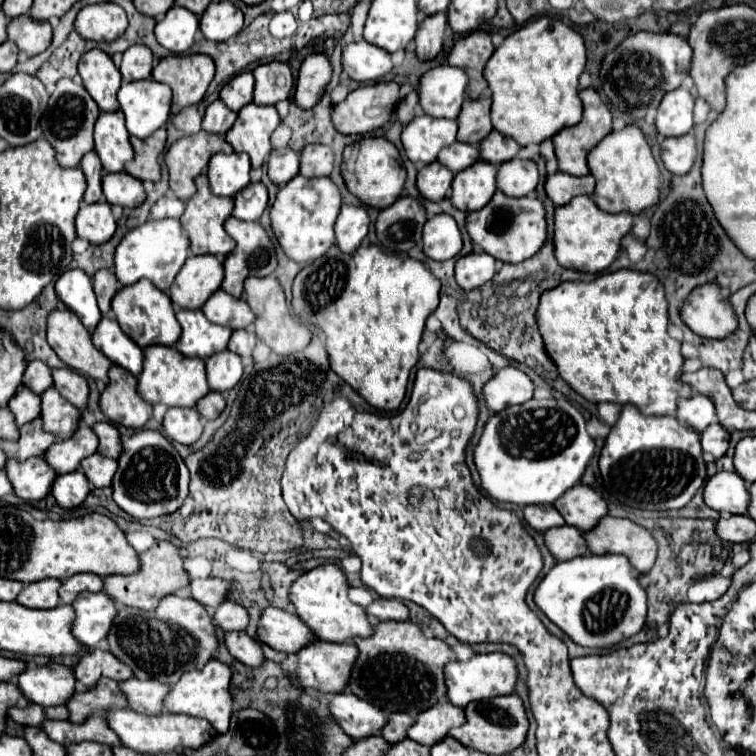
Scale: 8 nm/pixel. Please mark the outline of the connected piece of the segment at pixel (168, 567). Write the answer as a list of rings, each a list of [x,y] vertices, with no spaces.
[[[159,541],[141,557],[141,571],[133,575],[111,575],[105,577],[105,591],[117,601],[127,607],[137,607],[143,611],[151,611],[159,605],[159,601],[183,587],[189,585],[189,573],[183,567],[183,553],[169,541]]]

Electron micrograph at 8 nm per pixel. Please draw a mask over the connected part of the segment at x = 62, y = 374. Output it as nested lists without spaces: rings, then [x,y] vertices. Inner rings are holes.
[[[69,367],[63,369],[51,369],[53,371],[53,387],[67,397],[67,401],[71,401],[73,405],[77,405],[81,411],[87,405],[87,395],[89,395],[89,387],[83,375],[75,373]]]

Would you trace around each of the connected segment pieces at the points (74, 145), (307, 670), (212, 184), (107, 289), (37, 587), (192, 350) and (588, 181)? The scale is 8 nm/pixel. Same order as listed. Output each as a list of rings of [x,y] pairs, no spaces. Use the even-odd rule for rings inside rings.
[[[73,79],[57,81],[53,95],[49,97],[47,111],[41,117],[43,137],[53,145],[55,159],[61,167],[79,167],[79,161],[85,153],[93,151],[93,125],[99,117],[99,107],[85,91],[83,85],[75,83]]]
[[[311,643],[297,653],[297,681],[305,689],[315,687],[327,695],[341,693],[349,685],[357,655],[359,649],[353,643]]]
[[[217,153],[209,161],[209,189],[217,197],[233,197],[243,187],[249,185],[251,163],[247,153]]]
[[[99,269],[93,275],[93,287],[95,287],[101,313],[107,313],[111,309],[111,299],[117,293],[117,277],[109,269]]]
[[[43,579],[29,583],[17,597],[17,603],[31,609],[53,609],[59,605],[59,587],[59,579]]]
[[[181,309],[177,313],[177,321],[181,323],[183,333],[181,333],[181,339],[177,341],[175,347],[185,357],[207,359],[213,353],[227,349],[231,329],[207,321],[207,317],[203,315],[201,309],[197,309],[197,311]]]
[[[557,171],[553,175],[547,175],[547,181],[545,181],[545,193],[555,205],[565,205],[577,195],[591,197],[593,191],[595,191],[595,179],[591,175],[573,177]]]

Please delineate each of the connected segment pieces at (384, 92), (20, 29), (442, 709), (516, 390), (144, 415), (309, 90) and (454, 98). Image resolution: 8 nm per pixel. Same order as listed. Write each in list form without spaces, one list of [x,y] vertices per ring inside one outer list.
[[[379,81],[357,87],[331,113],[335,129],[343,135],[365,135],[383,127],[399,103],[399,85]]]
[[[19,15],[7,25],[9,39],[19,51],[29,57],[43,53],[51,45],[51,25],[47,21],[35,21],[31,15]]]
[[[437,703],[435,707],[423,711],[415,725],[409,729],[409,739],[433,747],[449,735],[451,727],[461,727],[465,723],[465,709],[453,703]]]
[[[505,367],[483,385],[483,397],[487,409],[497,413],[509,405],[521,405],[529,401],[533,397],[533,389],[535,385],[523,371],[515,367]]]
[[[119,365],[109,369],[109,383],[99,397],[99,407],[109,421],[131,429],[141,429],[153,411],[147,401],[137,397],[137,379]]]
[[[321,53],[307,55],[297,75],[293,103],[301,109],[311,109],[317,103],[317,99],[323,97],[329,81],[331,81],[331,61]]]
[[[439,65],[419,79],[419,105],[431,117],[455,119],[465,101],[467,75],[463,69]]]

